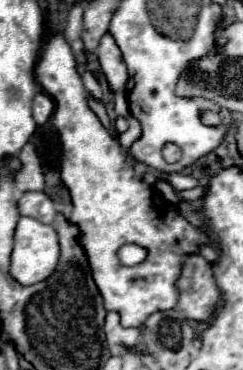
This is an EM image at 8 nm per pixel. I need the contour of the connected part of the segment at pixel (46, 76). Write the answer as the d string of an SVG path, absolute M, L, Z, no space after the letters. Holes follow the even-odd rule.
M60 33L50 37L46 51L40 57L36 65L36 81L52 97L56 105L52 123L60 133L60 141L64 149L60 179L68 187L72 207L74 207L68 221L78 225L78 229L82 229L82 233L78 233L78 241L82 241L82 249L86 249L94 283L98 285L98 291L102 293L106 309L116 311L120 315L122 327L140 327L152 313L176 307L176 301L178 301L176 281L178 281L178 273L182 271L182 257L186 257L186 245L188 245L188 253L200 253L200 247L206 245L210 239L202 229L188 223L176 207L168 205L160 195L154 197L154 191L136 177L132 169L134 161L130 161L128 153L122 151L118 141L102 127L98 117L90 111L86 89L76 71L76 57ZM126 243L134 243L148 249L148 257L134 267L122 265L118 259L118 249Z

